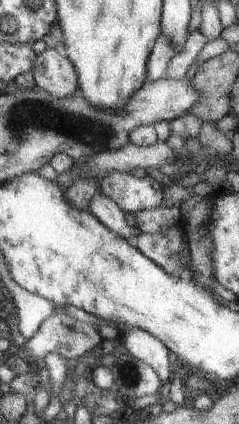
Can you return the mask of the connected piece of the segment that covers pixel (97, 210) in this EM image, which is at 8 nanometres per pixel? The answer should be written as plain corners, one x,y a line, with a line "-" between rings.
97,192
91,198
88,210
99,219
99,222
127,240
133,241
138,234
137,229
129,227
125,222
125,212
120,209
120,206
111,197
101,192

